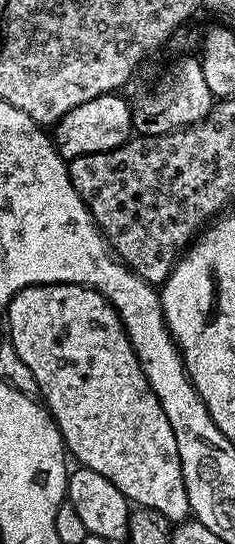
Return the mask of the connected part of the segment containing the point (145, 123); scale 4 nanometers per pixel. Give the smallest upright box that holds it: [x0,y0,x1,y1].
[132,54,214,136]

